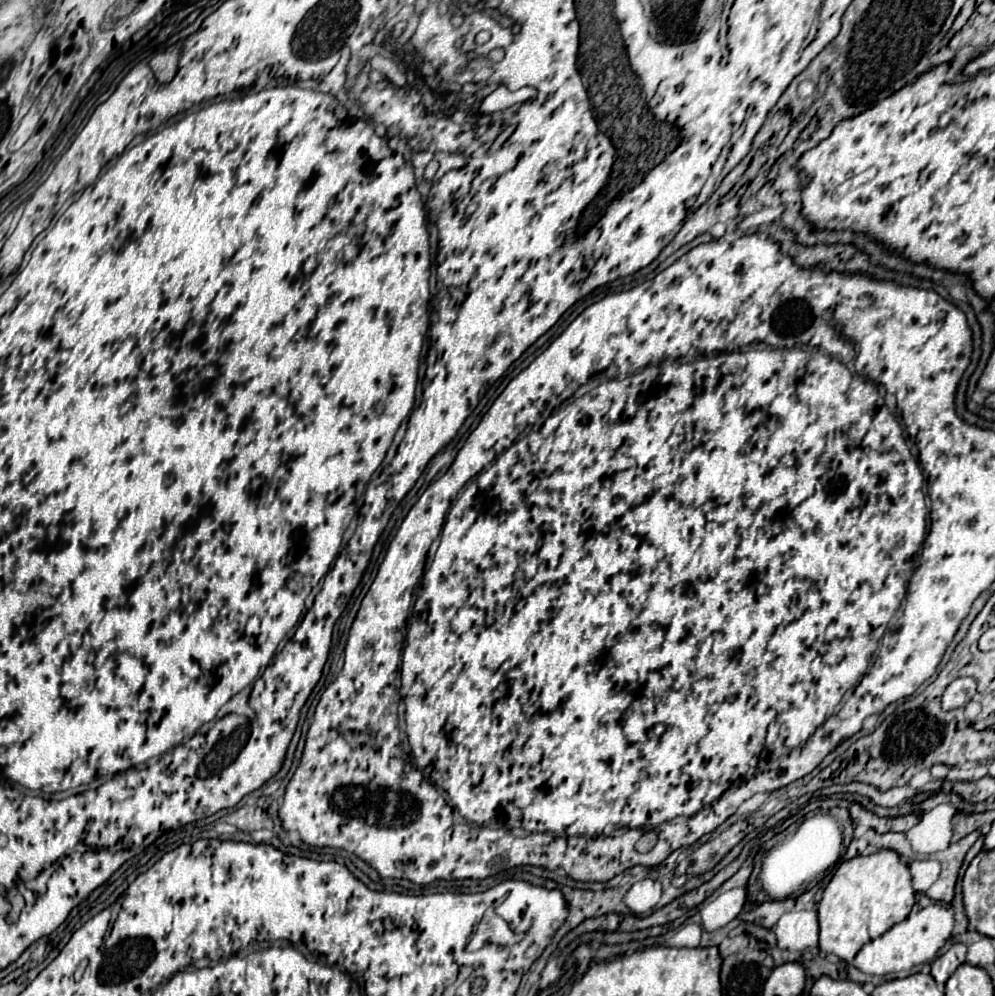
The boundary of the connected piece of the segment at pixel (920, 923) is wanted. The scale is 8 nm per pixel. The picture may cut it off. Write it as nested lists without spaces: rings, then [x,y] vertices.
[[[934,902],[918,912],[910,912],[910,916],[904,922],[892,926],[886,934],[864,944],[862,950],[856,954],[856,958],[852,960],[852,964],[858,970],[866,974],[876,974],[876,976],[884,976],[888,972],[910,970],[912,966],[932,962],[938,950],[952,936],[952,930],[954,930],[954,906],[944,904],[944,902]]]

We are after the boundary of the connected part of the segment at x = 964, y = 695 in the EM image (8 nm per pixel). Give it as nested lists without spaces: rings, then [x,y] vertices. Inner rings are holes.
[[[946,688],[946,692],[942,694],[942,708],[954,710],[954,708],[966,706],[974,696],[974,692],[976,688]]]

